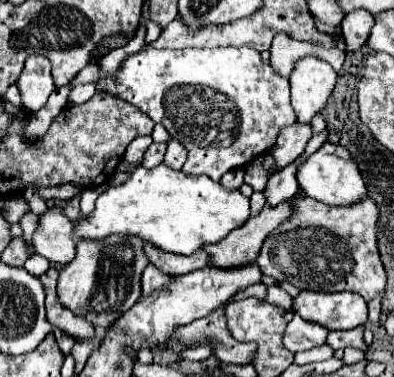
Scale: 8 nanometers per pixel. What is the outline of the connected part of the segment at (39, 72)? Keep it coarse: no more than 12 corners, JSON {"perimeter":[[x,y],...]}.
{"perimeter":[[30,55],[16,79],[30,113],[46,105],[56,89],[44,55]]}

